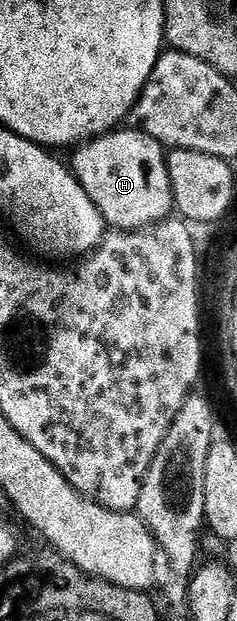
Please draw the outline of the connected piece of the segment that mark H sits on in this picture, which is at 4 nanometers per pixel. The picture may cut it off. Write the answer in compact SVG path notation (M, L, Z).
M119 128L101 138L92 138L73 151L72 169L78 183L88 192L92 204L102 214L107 227L116 230L144 230L153 228L157 222L167 221L174 210L174 189L170 169L166 163L167 147L137 128Z

